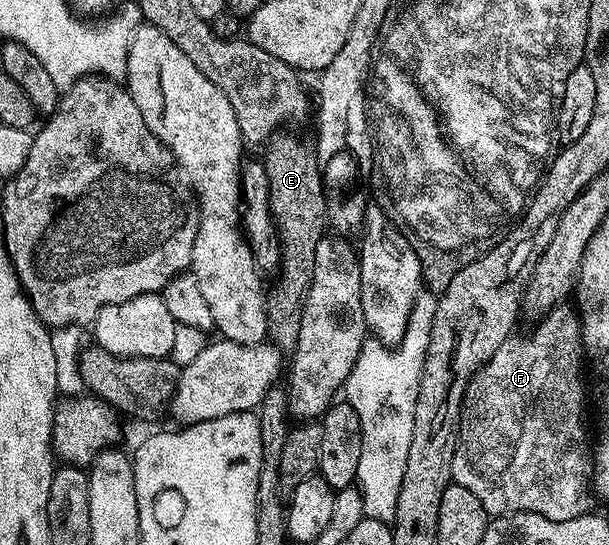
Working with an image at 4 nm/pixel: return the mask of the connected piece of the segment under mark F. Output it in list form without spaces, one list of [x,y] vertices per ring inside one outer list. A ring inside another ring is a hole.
[[[560,303],[547,310],[538,318],[539,321],[532,327],[531,333],[524,337],[512,335],[508,337],[497,351],[471,377],[467,390],[463,396],[463,406],[459,409],[459,442],[455,445],[455,454],[451,464],[451,480],[461,487],[469,487],[477,499],[485,507],[488,515],[502,515],[504,513],[536,513],[545,515],[545,519],[564,521],[580,517],[592,508],[593,485],[589,478],[593,473],[593,453],[587,449],[587,389],[583,386],[583,361],[585,350],[583,347],[583,331],[579,328],[579,314],[570,304]]]

